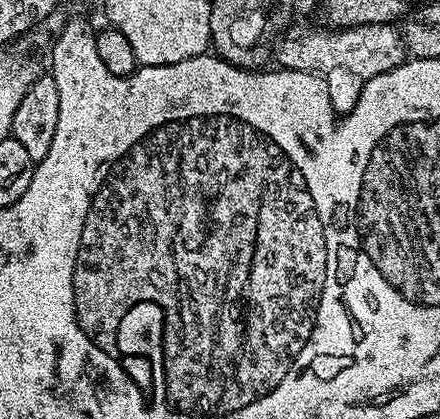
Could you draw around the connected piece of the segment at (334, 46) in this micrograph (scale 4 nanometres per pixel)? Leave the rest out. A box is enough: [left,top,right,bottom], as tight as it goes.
[278,23,408,83]

